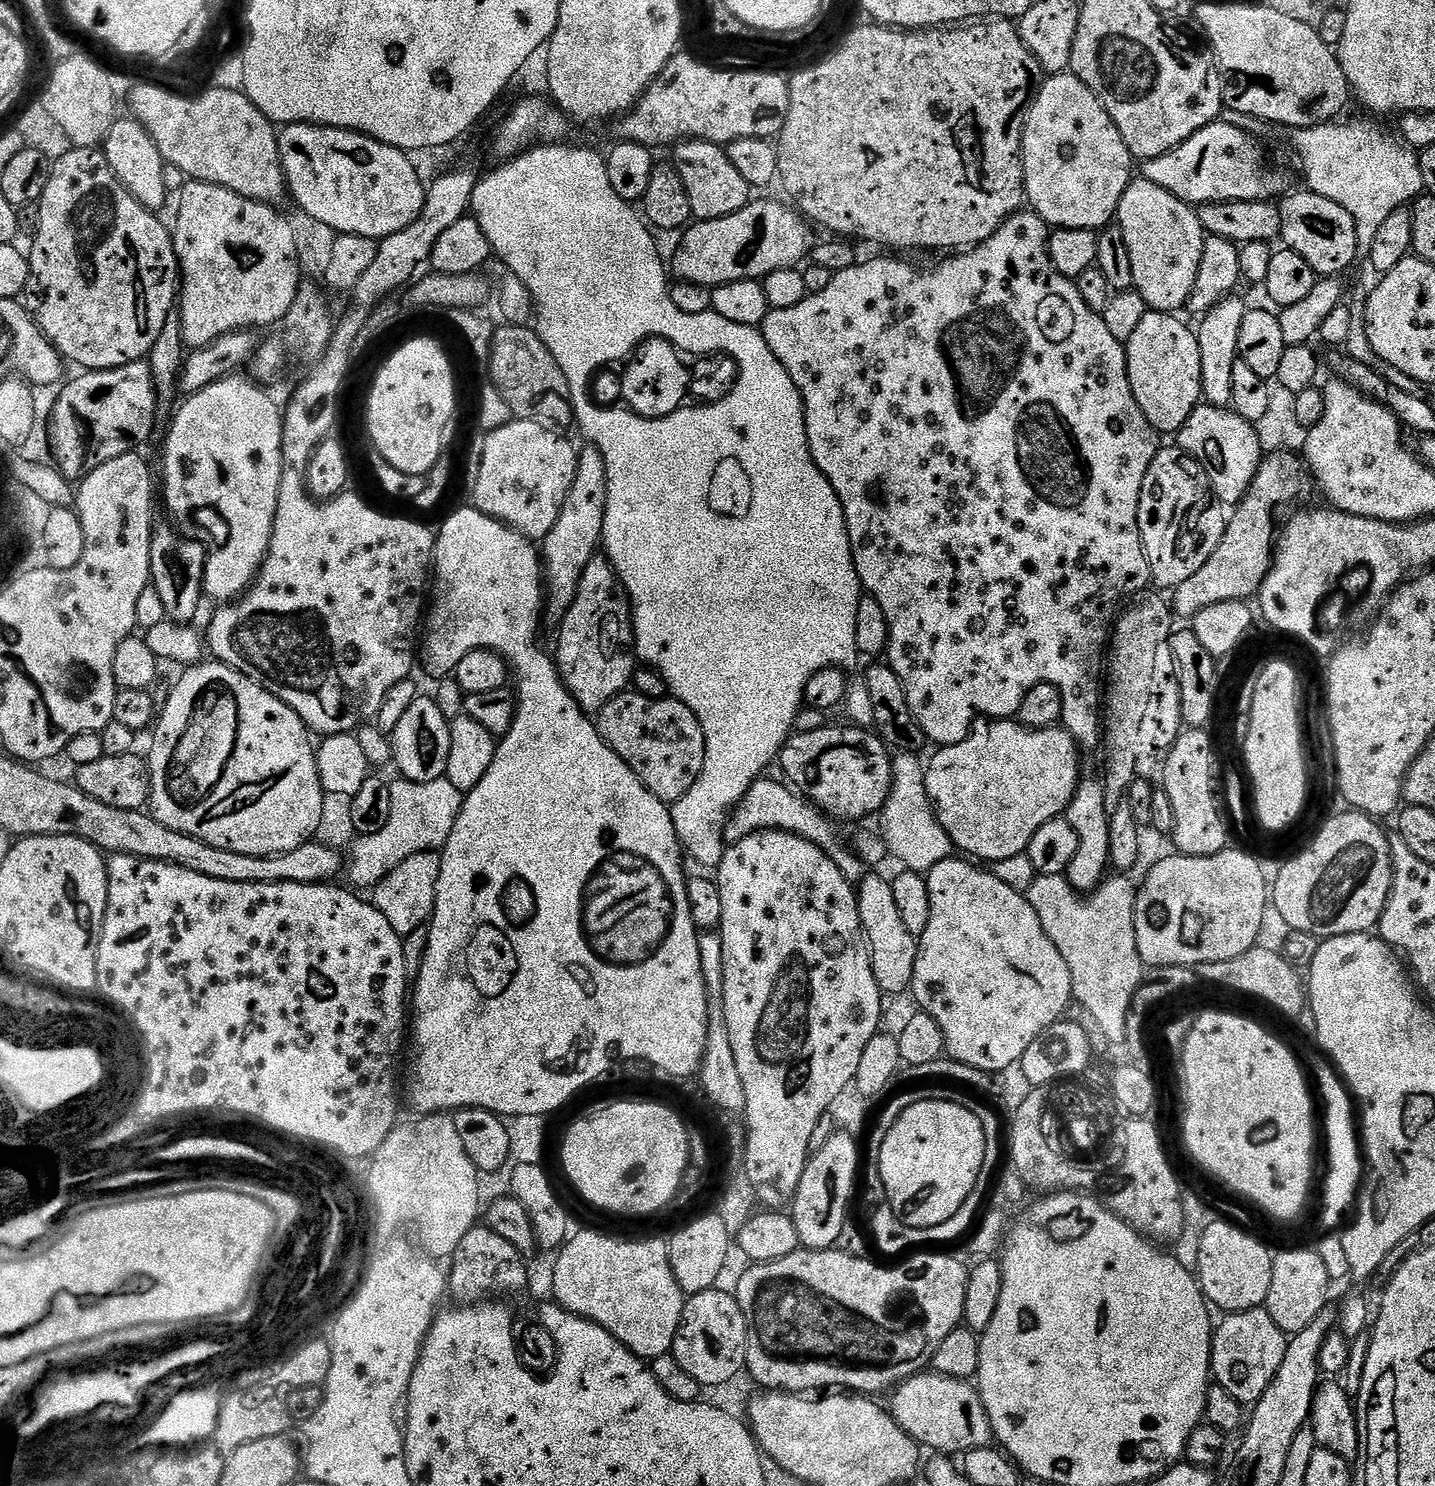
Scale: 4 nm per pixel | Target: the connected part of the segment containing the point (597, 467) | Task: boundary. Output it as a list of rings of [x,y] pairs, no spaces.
[[[584,446],[576,453],[576,473],[574,486],[562,502],[562,514],[554,522],[554,530],[546,534],[542,541],[542,567],[544,569],[544,602],[543,619],[559,626],[565,614],[570,610],[578,594],[582,570],[595,556],[604,538],[604,519],[606,518],[606,458],[596,448]]]

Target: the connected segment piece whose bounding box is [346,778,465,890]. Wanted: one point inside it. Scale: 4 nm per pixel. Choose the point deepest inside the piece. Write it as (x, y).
(422, 814)

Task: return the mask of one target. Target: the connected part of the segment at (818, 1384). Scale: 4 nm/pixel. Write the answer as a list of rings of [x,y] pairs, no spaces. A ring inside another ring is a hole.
[[[801,1247],[794,1254],[786,1254],[786,1258],[778,1258],[769,1264],[752,1264],[740,1276],[740,1281],[734,1287],[734,1295],[738,1306],[742,1306],[742,1314],[748,1327],[748,1363],[747,1375],[752,1375],[764,1390],[774,1392],[794,1392],[797,1394],[816,1394],[821,1390],[847,1390],[852,1394],[887,1393],[896,1385],[927,1369],[932,1363],[932,1355],[946,1342],[946,1337],[956,1328],[961,1327],[964,1319],[966,1302],[966,1286],[968,1285],[969,1265],[963,1259],[955,1260],[952,1256],[943,1256],[940,1250],[924,1250],[912,1254],[903,1262],[896,1262],[893,1268],[883,1268],[872,1260],[863,1260],[860,1256],[851,1256],[848,1252],[840,1252],[836,1248],[814,1250]]]

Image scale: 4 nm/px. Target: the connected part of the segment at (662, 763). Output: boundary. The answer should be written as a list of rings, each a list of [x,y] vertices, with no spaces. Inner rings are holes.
[[[635,690],[619,692],[602,706],[594,723],[610,750],[634,770],[646,790],[669,806],[682,798],[682,794],[694,786],[698,774],[702,774],[702,762],[706,762],[706,738],[702,726],[698,726],[698,718],[694,718],[690,706],[682,702],[671,698],[646,698]]]

